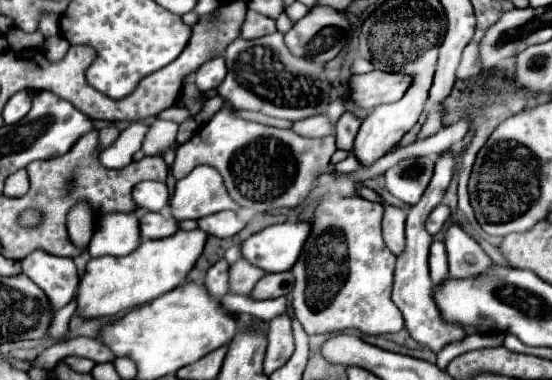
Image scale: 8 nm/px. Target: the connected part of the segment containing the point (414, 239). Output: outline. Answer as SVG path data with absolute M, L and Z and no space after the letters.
M451 154L447 156L439 156L435 162L435 174L431 184L427 186L425 194L421 196L421 200L411 206L407 210L407 220L405 220L405 236L407 236L407 246L405 252L397 258L397 270L395 270L395 284L393 284L393 302L395 306L401 310L403 320L405 320L405 330L409 332L409 336L423 348L429 348L431 352L439 352L443 346L451 344L451 342L459 342L463 340L467 334L463 332L463 328L457 328L455 324L447 324L435 304L435 296L433 296L433 284L429 278L429 266L427 266L427 258L429 258L429 246L433 242L433 236L425 230L425 220L431 214L431 210L435 206L441 204L443 194L451 182L453 176L453 158Z

